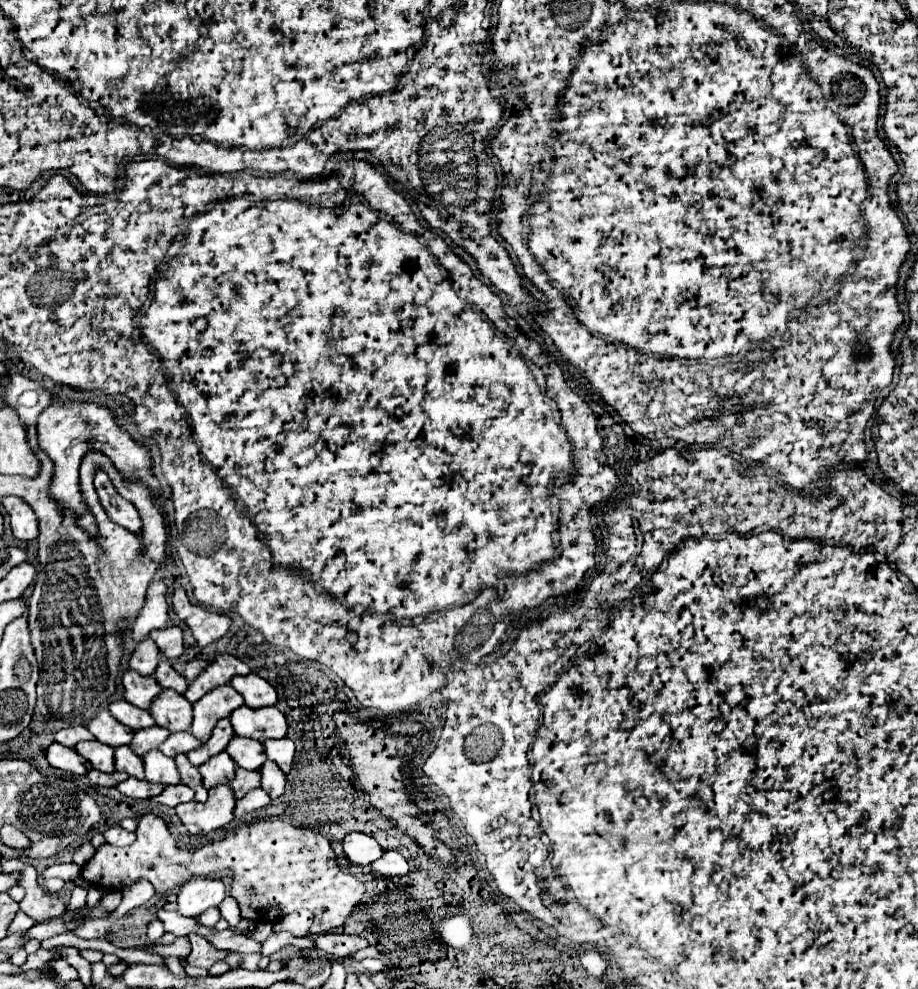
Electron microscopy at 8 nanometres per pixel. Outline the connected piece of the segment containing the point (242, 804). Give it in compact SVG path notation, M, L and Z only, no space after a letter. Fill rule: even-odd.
M252 789L248 795L244 795L240 801L236 801L236 807L234 807L234 817L242 817L246 813L252 813L260 807L266 807L270 803L270 797L268 793L264 793L264 789Z

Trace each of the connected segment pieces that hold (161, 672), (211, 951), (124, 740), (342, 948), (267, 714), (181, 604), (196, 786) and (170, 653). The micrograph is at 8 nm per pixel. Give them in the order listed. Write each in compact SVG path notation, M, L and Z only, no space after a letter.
M160 661L154 673L154 679L158 681L158 685L162 685L164 689L174 689L178 693L184 693L184 689L188 687L188 681L184 681L184 677L180 677L168 661Z
M188 935L188 937L190 937L190 943L192 943L192 951L190 951L190 957L186 957L186 961L190 965L210 969L216 961L224 961L224 957L228 955L228 951L218 951L214 945L210 945L200 935Z
M102 709L90 723L88 723L88 731L102 743L110 745L110 747L120 747L120 745L128 745L134 737L134 731L128 729L126 725L122 725L120 721L116 721L108 709Z
M326 933L316 937L316 947L322 949L332 959L349 957L356 951L368 947L368 941L356 935L344 935L344 933Z
M246 705L232 711L232 729L240 737L250 737L256 741L282 739L286 737L288 725L286 717L276 707L250 709Z
M182 587L174 589L172 609L178 615L178 619L190 627L190 631L200 647L206 647L206 645L218 641L220 637L224 637L230 629L230 623L232 623L228 615L212 613L208 609L192 605Z
M178 753L174 761L176 761L176 769L178 769L178 773L180 773L182 783L188 785L190 789L194 789L194 793L196 793L194 799L196 799L196 801L204 803L208 791L206 791L204 785L202 785L202 777L200 777L200 773L198 773L198 767L194 767L184 753Z
M166 627L166 629L152 631L150 637L154 639L154 643L162 651L162 655L170 661L178 659L184 651L184 647L182 647L182 629L180 627Z

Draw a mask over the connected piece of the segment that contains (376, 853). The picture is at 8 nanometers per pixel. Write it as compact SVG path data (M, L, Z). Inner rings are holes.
M350 831L342 843L344 843L344 853L352 865L370 865L384 853L382 847L376 843L376 839L358 831Z

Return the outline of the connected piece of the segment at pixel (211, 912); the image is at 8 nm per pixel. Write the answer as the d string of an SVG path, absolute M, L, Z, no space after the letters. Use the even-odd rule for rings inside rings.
M212 907L212 909L206 909L204 913L200 913L196 919L206 927L214 927L220 919L220 911L218 911L218 907Z

